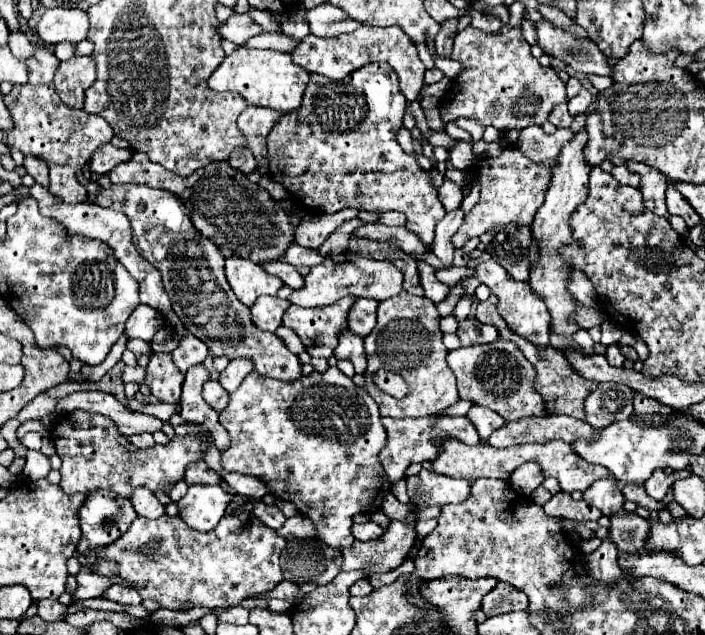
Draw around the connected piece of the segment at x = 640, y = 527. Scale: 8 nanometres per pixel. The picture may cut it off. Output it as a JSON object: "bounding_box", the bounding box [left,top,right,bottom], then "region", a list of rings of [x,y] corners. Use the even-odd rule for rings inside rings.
{"bounding_box":[609,512,649,554],"region":[[[619,512],[611,516],[611,528],[609,528],[609,540],[617,546],[619,554],[633,554],[639,552],[643,542],[647,540],[649,522],[635,512]]]}

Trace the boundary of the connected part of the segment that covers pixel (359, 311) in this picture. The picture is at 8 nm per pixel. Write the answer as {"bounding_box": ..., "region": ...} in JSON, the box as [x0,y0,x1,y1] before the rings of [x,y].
{"bounding_box":[347,298,377,338],"region":[[[357,298],[347,318],[349,330],[365,338],[375,328],[375,318],[377,318],[377,302],[367,298]]]}

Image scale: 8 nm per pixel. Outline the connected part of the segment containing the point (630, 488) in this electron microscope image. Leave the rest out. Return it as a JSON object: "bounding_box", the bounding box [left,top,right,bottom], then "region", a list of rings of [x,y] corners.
{"bounding_box":[623,484,665,510],"region":[[[627,484],[627,486],[623,488],[623,496],[625,496],[625,500],[633,500],[633,502],[637,502],[639,506],[645,506],[645,508],[649,508],[649,510],[665,508],[663,502],[657,502],[657,500],[649,498],[647,492],[645,492],[645,488],[639,486],[639,484]]]}

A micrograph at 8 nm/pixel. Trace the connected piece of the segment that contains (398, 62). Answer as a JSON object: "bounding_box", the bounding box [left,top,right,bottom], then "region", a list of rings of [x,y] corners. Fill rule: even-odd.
{"bounding_box":[291,24,425,100],"region":[[[363,24],[355,32],[335,36],[335,38],[319,38],[319,36],[309,34],[293,48],[291,58],[295,60],[295,64],[299,64],[309,74],[323,74],[331,80],[343,80],[345,76],[355,72],[355,68],[363,68],[375,62],[385,62],[397,72],[399,88],[407,100],[417,100],[419,90],[423,88],[425,66],[417,56],[415,44],[411,44],[407,34],[403,34],[401,28],[397,26],[379,28],[379,26]]]}

